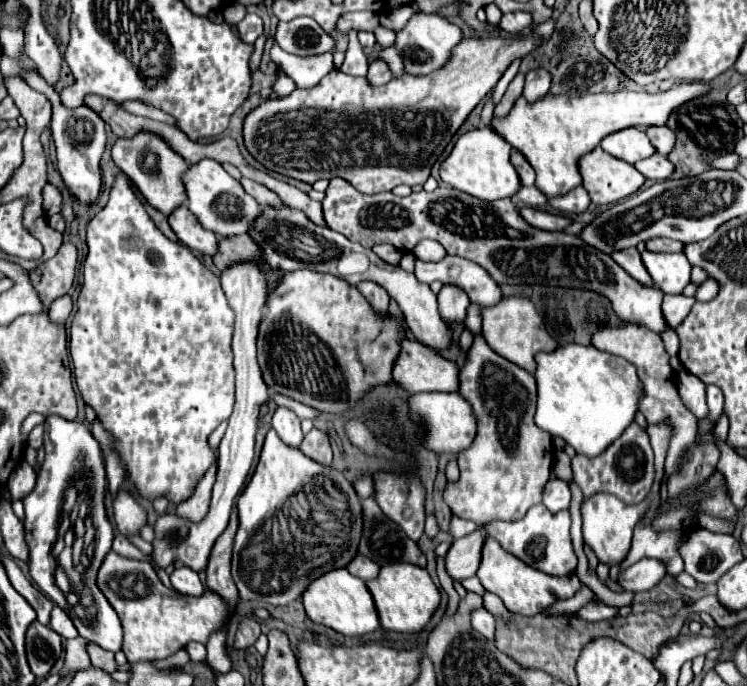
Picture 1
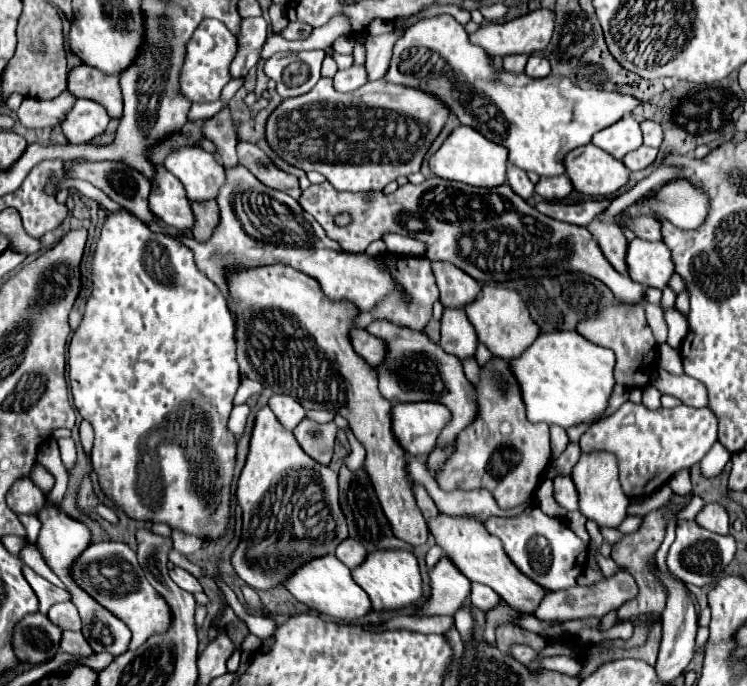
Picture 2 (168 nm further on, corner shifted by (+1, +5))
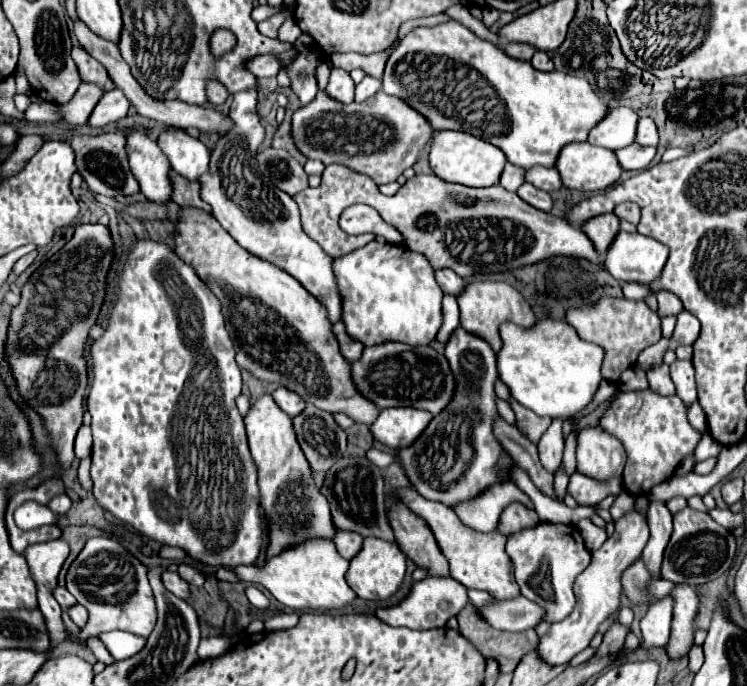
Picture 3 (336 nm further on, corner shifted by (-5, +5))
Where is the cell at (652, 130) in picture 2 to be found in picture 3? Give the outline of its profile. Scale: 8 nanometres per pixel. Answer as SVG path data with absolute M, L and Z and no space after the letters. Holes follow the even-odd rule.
M640 118L636 126L636 142L642 146L658 146L658 130L650 118Z

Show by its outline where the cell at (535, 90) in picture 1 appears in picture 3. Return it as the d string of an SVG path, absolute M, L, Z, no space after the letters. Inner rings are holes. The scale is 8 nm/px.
M536 50L536 54L532 56L530 64L532 64L536 70L544 70L544 72L550 72L550 70L554 70L554 64L552 64L550 56L548 56L546 52L542 52L542 50Z

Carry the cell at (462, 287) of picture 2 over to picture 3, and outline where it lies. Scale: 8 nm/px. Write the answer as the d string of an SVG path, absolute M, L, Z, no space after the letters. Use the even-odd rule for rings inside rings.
M436 270L434 274L436 274L436 282L438 282L438 286L442 288L444 294L458 296L462 292L464 280L460 280L456 272L452 272L452 270Z

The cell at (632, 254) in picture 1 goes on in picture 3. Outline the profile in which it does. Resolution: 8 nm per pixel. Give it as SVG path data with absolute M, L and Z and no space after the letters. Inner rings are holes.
M612 212L594 216L594 218L590 218L582 224L584 234L592 240L596 252L600 254L600 258L604 258L604 254L606 254L608 246L612 244L612 238L616 236L618 228L620 228L620 220Z

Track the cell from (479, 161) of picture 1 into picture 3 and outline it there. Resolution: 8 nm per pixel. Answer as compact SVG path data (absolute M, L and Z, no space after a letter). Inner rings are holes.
M434 132L432 134L432 144L430 144L430 168L434 170L436 176L440 176L446 182L454 184L464 184L464 186L494 186L498 184L498 178L504 170L506 158L500 148L464 132Z

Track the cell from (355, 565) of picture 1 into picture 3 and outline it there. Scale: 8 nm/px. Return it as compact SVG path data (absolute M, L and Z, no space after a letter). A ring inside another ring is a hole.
M336 530L336 534L334 534L334 544L336 544L338 554L344 556L346 560L350 560L350 558L354 558L356 552L360 550L362 538L360 538L360 534L356 534L356 532Z

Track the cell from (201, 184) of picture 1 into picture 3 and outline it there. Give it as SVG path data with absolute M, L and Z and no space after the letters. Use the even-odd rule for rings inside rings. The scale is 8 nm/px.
M168 128L158 134L156 144L166 154L172 170L188 180L196 180L208 170L208 148L180 128Z

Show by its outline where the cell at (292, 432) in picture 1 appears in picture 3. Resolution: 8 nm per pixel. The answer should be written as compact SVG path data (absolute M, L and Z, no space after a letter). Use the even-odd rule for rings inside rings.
M284 386L276 388L276 390L272 392L272 398L276 400L276 404L278 404L290 418L294 418L296 414L300 414L300 410L304 410L304 400L302 400L296 392L292 392L292 390L284 388Z

